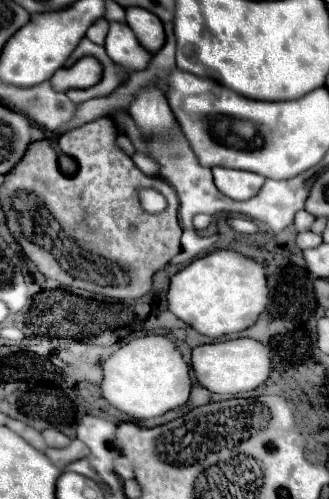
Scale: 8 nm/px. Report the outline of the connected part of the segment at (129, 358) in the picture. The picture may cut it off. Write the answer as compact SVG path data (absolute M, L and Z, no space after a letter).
M142 336L130 340L102 362L102 372L102 398L138 422L184 406L192 386L188 374L190 368L182 360L180 350L164 336Z

